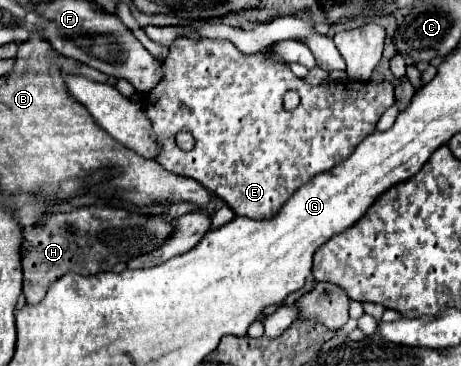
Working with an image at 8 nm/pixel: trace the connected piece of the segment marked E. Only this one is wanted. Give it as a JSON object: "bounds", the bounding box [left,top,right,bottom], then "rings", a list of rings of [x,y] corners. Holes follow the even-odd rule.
{"bounds":[142,36,394,220],"rings":[[[178,36],[170,50],[168,50],[168,56],[162,60],[162,80],[148,92],[142,96],[142,108],[154,128],[154,134],[158,136],[158,156],[156,156],[156,162],[160,166],[164,166],[166,170],[170,170],[172,174],[180,174],[180,176],[188,176],[188,178],[194,178],[196,182],[200,182],[204,188],[208,188],[210,192],[214,192],[218,198],[222,198],[232,210],[236,216],[248,216],[248,218],[254,218],[254,220],[266,220],[266,218],[272,218],[278,214],[278,210],[286,204],[286,200],[300,188],[304,186],[306,182],[310,182],[316,174],[320,172],[326,172],[326,170],[332,170],[336,164],[344,162],[350,152],[354,152],[354,148],[368,136],[376,130],[376,122],[380,120],[380,116],[394,104],[394,86],[390,82],[382,82],[382,84],[372,84],[372,82],[354,82],[354,80],[336,80],[336,82],[324,82],[324,84],[318,84],[318,86],[310,86],[308,82],[304,82],[302,78],[296,78],[290,70],[290,64],[288,62],[282,62],[274,56],[272,52],[272,46],[266,46],[262,50],[258,50],[256,54],[242,54],[230,40],[210,40],[210,38],[198,38],[198,40],[192,40],[192,38],[186,38],[186,36]],[[290,90],[296,90],[300,94],[300,104],[298,108],[294,108],[292,112],[286,112],[282,108],[282,98],[286,92]],[[186,128],[192,132],[194,140],[196,140],[196,146],[190,150],[190,152],[182,152],[178,150],[176,146],[176,134]]]}

